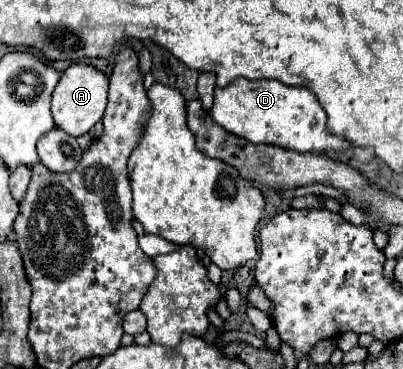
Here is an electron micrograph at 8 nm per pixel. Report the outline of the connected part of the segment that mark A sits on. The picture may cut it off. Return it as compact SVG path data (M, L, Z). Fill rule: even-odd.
M74 64L64 72L62 80L58 82L52 94L54 124L74 138L84 136L94 128L96 122L102 120L106 104L108 104L108 76L92 66Z

